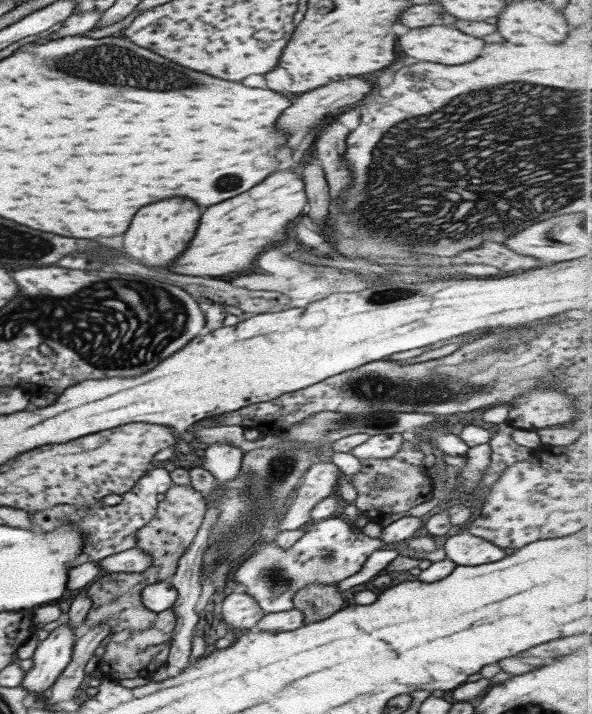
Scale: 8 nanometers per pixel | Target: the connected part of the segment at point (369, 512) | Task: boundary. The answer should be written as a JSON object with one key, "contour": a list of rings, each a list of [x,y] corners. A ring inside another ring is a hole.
{"contour":[[[402,441],[400,449],[389,458],[359,458],[361,468],[352,477],[352,487],[356,490],[354,505],[361,515],[371,522],[380,522],[392,513],[405,512],[421,502],[432,498],[433,480],[426,474],[422,460],[423,453],[408,441]],[[379,475],[387,475],[393,480],[393,486],[373,489],[373,481]]]}

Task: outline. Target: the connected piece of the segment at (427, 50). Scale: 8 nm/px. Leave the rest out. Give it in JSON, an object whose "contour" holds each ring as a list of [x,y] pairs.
{"contour":[[[423,26],[397,38],[397,48],[415,60],[463,64],[481,54],[483,42],[447,26]]]}

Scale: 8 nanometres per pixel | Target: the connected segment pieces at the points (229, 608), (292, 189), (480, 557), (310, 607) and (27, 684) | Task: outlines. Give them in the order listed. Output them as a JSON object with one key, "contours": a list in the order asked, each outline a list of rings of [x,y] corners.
{"contours":[[[[231,592],[220,600],[219,611],[222,621],[229,629],[252,629],[254,624],[265,614],[253,598],[245,592]]],[[[301,166],[275,172],[273,176],[259,182],[251,190],[227,198],[215,206],[209,206],[201,214],[201,226],[195,230],[193,240],[187,244],[187,250],[175,258],[167,268],[169,272],[185,276],[219,277],[232,272],[250,270],[251,262],[273,242],[285,238],[285,226],[289,220],[301,214],[305,206],[305,193],[302,178],[295,174]]],[[[461,531],[449,533],[445,537],[443,549],[447,558],[459,566],[477,566],[505,558],[505,550],[497,548],[484,538]]],[[[308,584],[293,595],[292,608],[301,612],[307,625],[331,616],[343,603],[336,584]]],[[[67,623],[59,624],[56,628],[48,632],[47,637],[38,642],[38,645],[33,651],[33,665],[24,672],[24,677],[20,682],[20,685],[25,689],[28,694],[31,694],[37,698],[42,698],[42,692],[45,692],[47,688],[55,682],[58,674],[67,666],[72,655],[73,640],[75,640],[75,634],[73,629]]]]}

